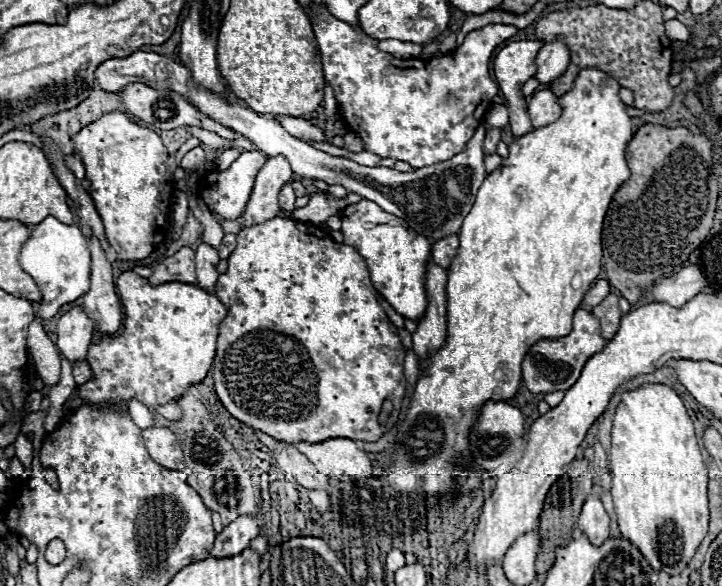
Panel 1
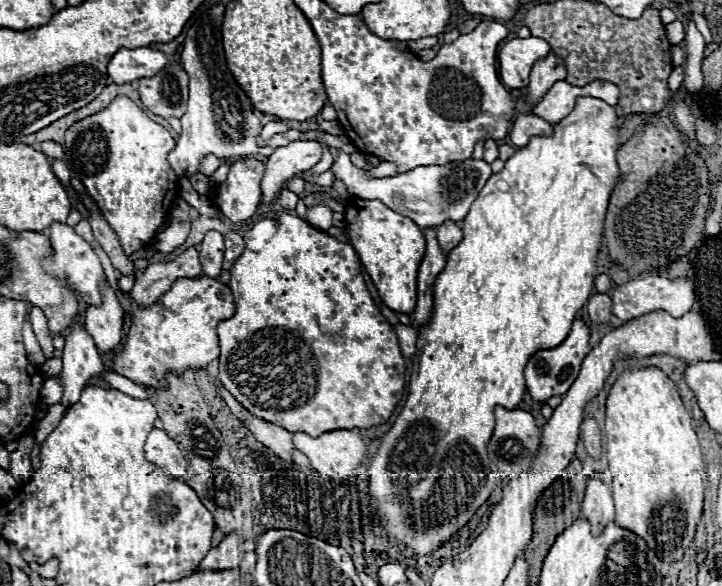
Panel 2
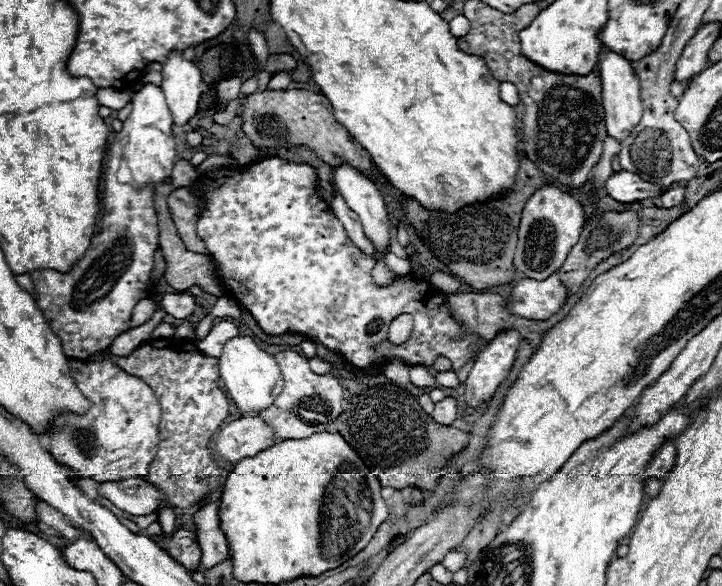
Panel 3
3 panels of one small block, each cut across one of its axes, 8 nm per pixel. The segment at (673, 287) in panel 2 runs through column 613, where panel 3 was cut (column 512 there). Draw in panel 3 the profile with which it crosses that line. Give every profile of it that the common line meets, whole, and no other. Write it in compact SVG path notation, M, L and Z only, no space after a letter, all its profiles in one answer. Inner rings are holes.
M548 276L546 280L524 278L512 290L508 298L512 314L528 320L548 320L566 302L566 288L560 284L558 276Z

